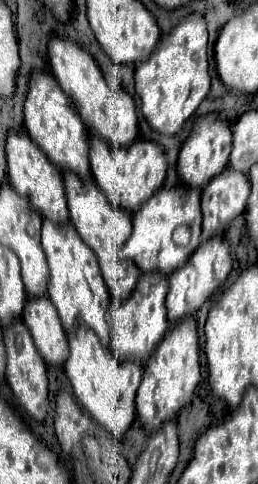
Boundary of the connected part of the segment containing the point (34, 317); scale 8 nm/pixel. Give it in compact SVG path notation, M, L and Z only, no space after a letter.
M48 297L28 299L22 321L46 365L58 367L64 363L64 359L68 359L68 339L60 327L60 319L56 319L56 307L48 303Z

